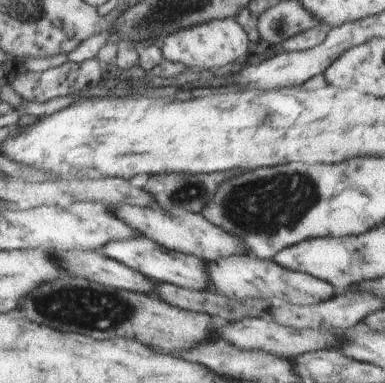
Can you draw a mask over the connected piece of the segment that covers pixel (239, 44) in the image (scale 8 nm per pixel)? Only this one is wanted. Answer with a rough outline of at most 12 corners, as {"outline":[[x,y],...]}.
{"outline":[[232,16],[161,39],[164,58],[218,69],[249,53]]}

